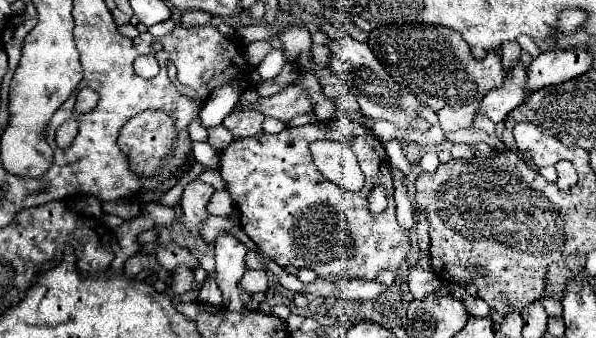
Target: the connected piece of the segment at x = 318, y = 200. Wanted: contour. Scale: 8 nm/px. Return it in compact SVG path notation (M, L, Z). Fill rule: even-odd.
M335 118L330 122L315 122L301 128L285 128L279 134L257 134L251 138L233 140L223 152L219 160L219 172L223 180L227 182L227 190L237 204L241 212L241 228L245 234L257 244L257 248L275 260L279 266L295 266L295 268L309 268L319 278L325 278L329 282L337 280L351 280L351 278L365 278L375 280L377 272L381 270L397 270L401 262L407 258L407 252L411 248L409 244L409 230L401 228L395 216L395 200L393 200L393 182L389 172L389 158L385 154L383 144L377 140L373 130L367 126L353 122L349 118ZM329 124L337 124L333 130L329 126L329 138L343 140L349 144L353 154L359 160L359 166L365 174L365 186L359 192L349 190L327 190L327 188L315 188L315 164L309 152L309 144L315 140L327 140L327 127ZM373 184L385 184L389 206L381 214L369 212L369 190Z

